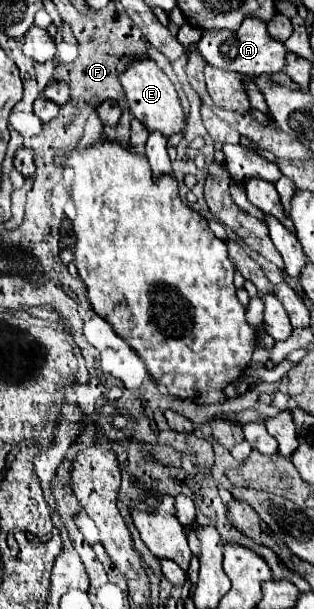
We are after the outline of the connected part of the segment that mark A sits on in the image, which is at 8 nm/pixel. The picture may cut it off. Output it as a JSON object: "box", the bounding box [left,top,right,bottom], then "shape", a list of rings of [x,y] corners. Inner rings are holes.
{"box":[196,16,286,78],"shape":[[[248,16],[248,20],[244,20],[240,30],[236,30],[236,32],[204,32],[204,36],[200,38],[200,44],[196,44],[196,50],[202,52],[202,56],[206,58],[206,62],[210,66],[216,66],[216,68],[222,68],[228,72],[246,74],[252,78],[262,76],[262,74],[280,72],[286,64],[284,44],[274,40],[272,36],[268,36],[266,22],[256,20],[252,16]]]}

